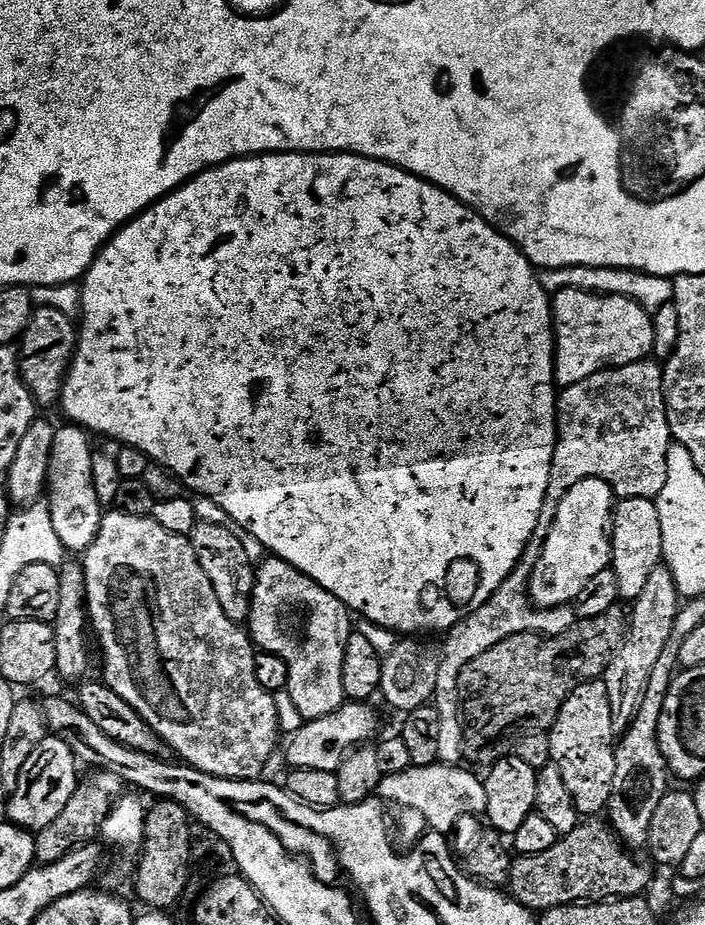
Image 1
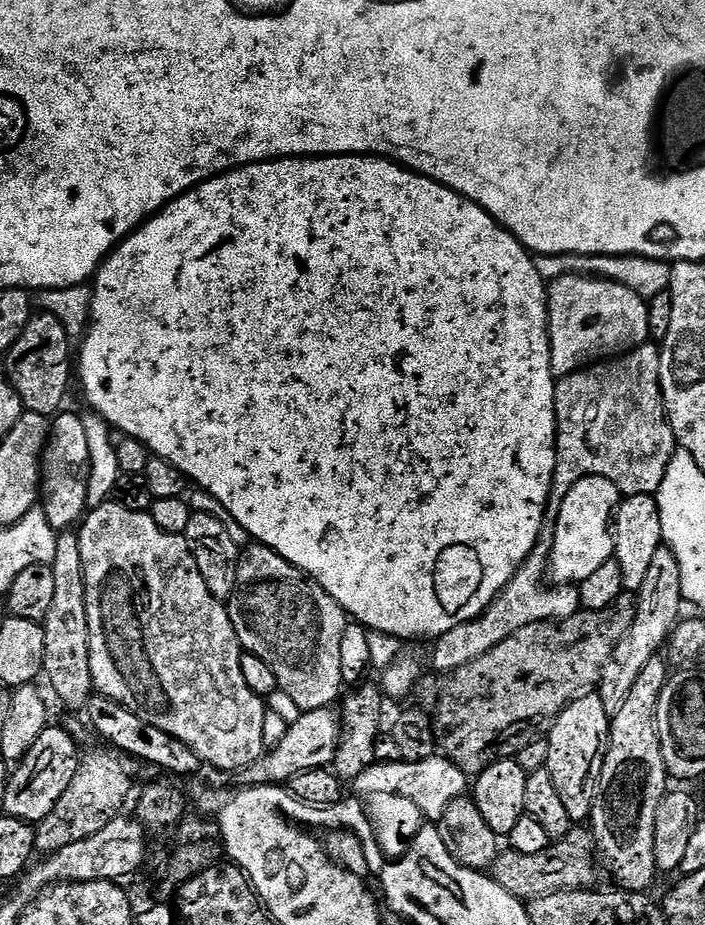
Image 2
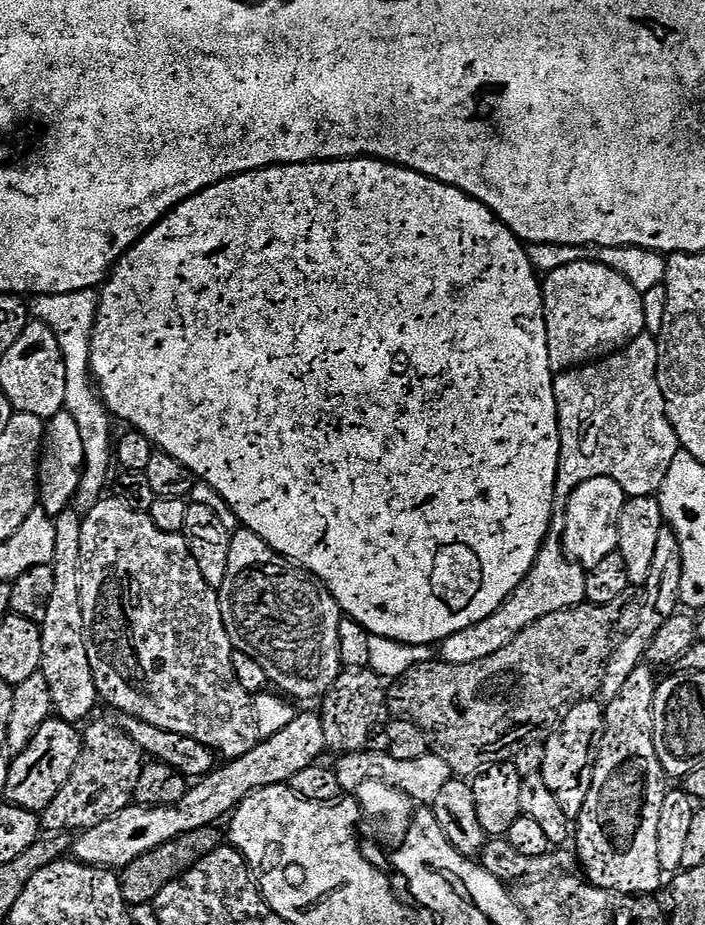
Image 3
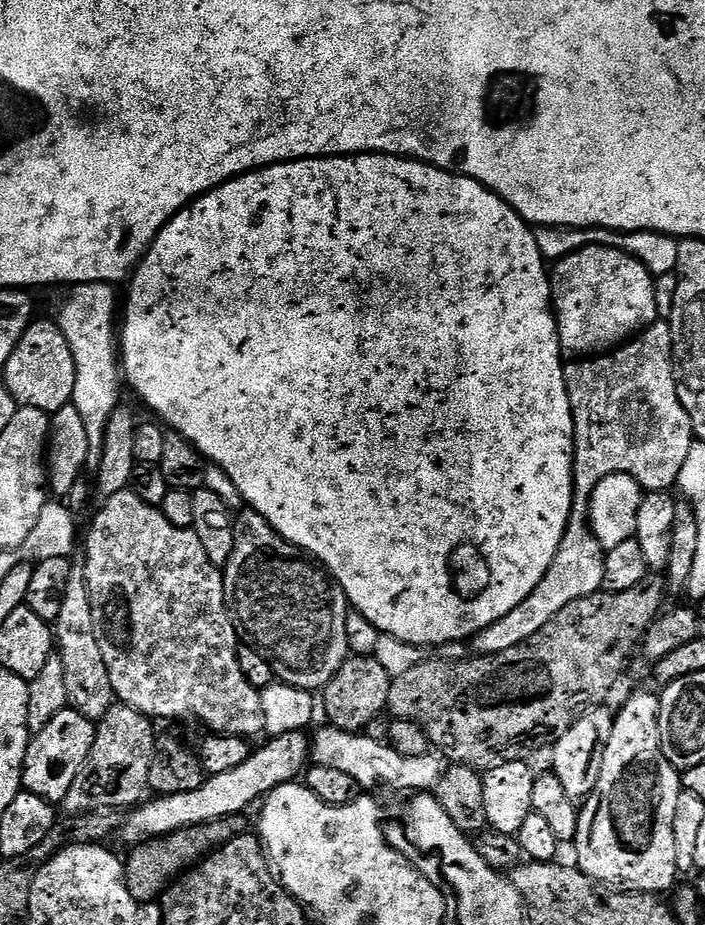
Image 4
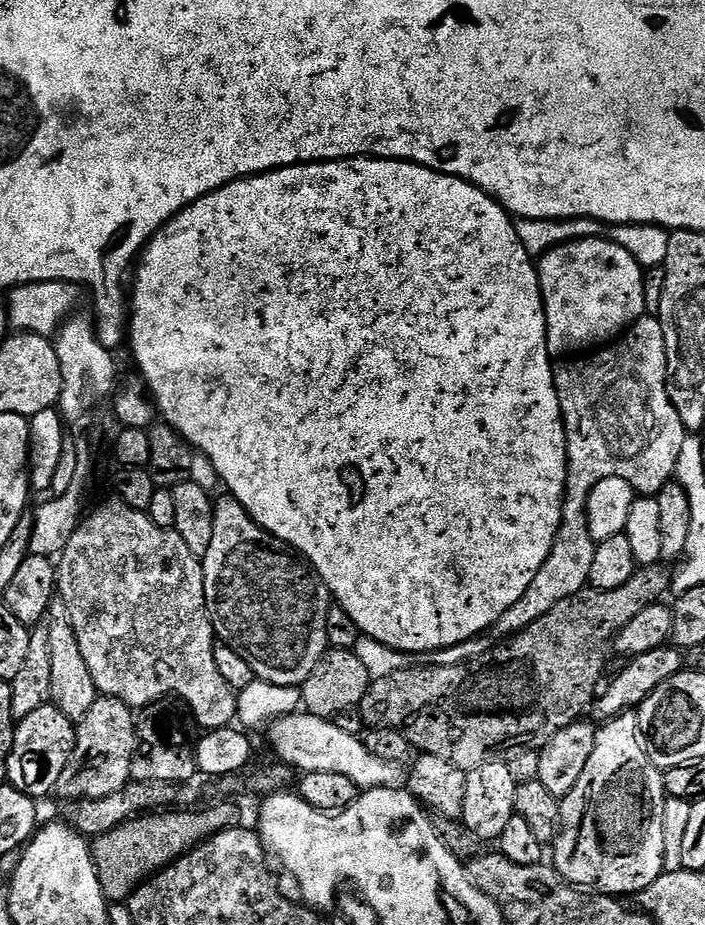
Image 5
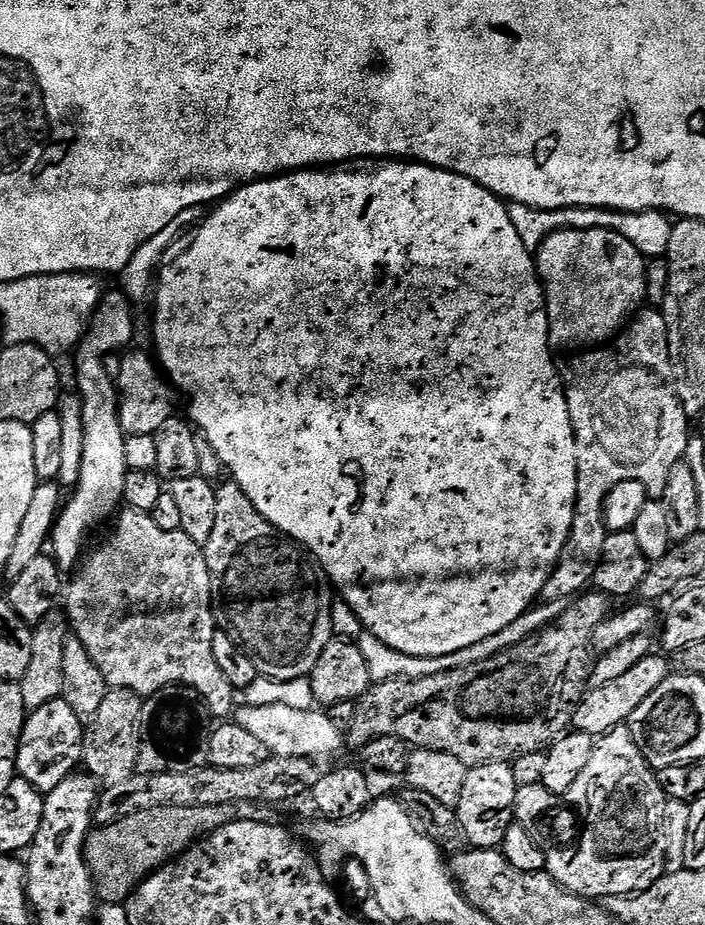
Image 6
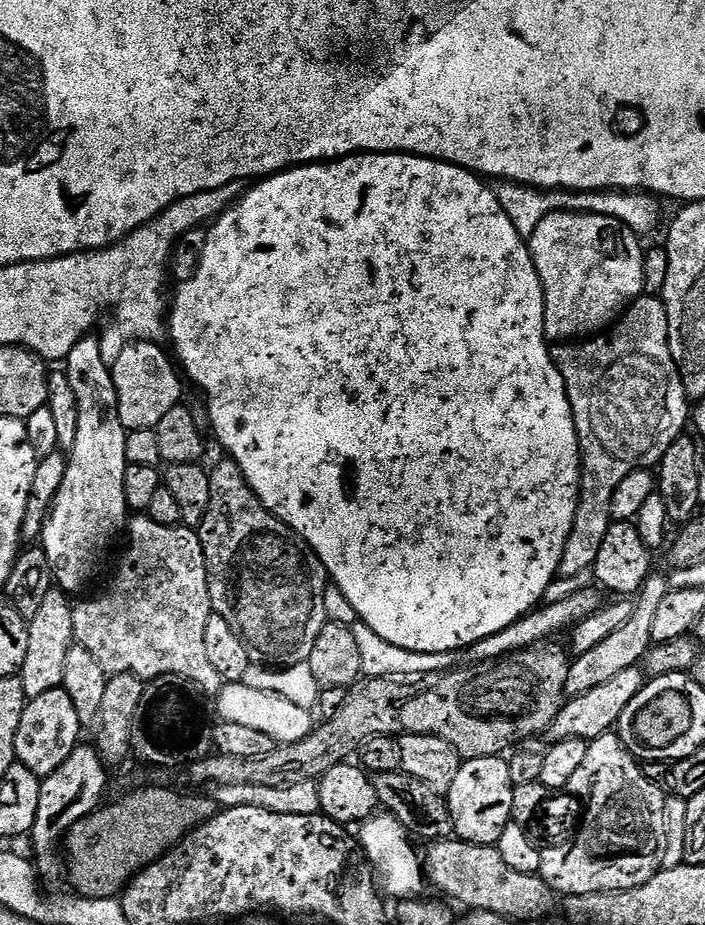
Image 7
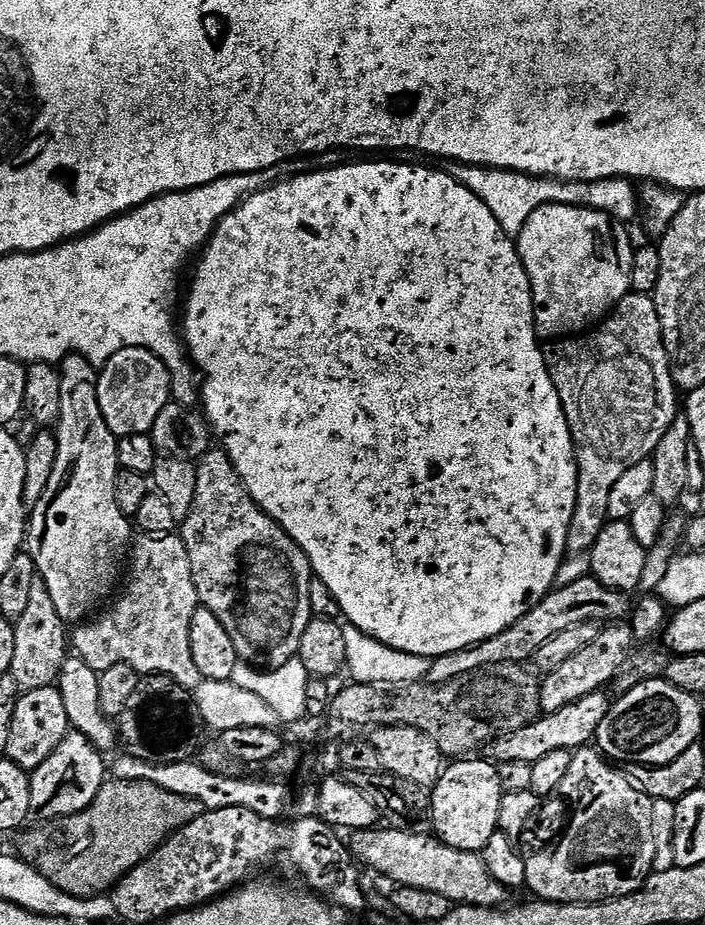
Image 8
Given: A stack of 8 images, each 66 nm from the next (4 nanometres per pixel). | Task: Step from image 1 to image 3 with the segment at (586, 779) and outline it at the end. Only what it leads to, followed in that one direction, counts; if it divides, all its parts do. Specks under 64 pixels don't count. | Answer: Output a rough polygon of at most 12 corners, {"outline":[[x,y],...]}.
{"outline":[[583,700],[547,743],[540,773],[570,820],[590,786],[603,705]]}

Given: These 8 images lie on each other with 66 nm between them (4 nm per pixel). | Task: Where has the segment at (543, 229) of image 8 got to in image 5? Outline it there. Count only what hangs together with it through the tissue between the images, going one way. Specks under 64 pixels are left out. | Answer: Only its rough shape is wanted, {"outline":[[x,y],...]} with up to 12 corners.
{"outline":[[615,239],[538,260],[548,351],[615,341],[647,309]]}

